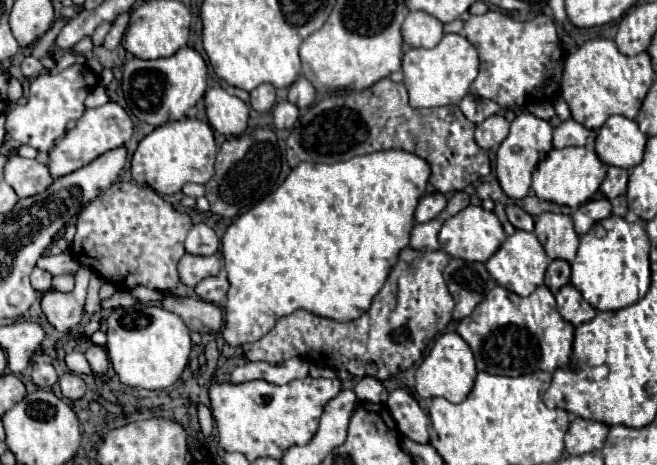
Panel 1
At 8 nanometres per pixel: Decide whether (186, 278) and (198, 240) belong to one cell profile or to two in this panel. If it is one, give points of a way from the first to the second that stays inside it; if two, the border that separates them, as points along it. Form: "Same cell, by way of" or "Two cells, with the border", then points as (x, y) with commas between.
Two cells, with the border (186, 253), (201, 256), (212, 256), (213, 254), (220, 254)

